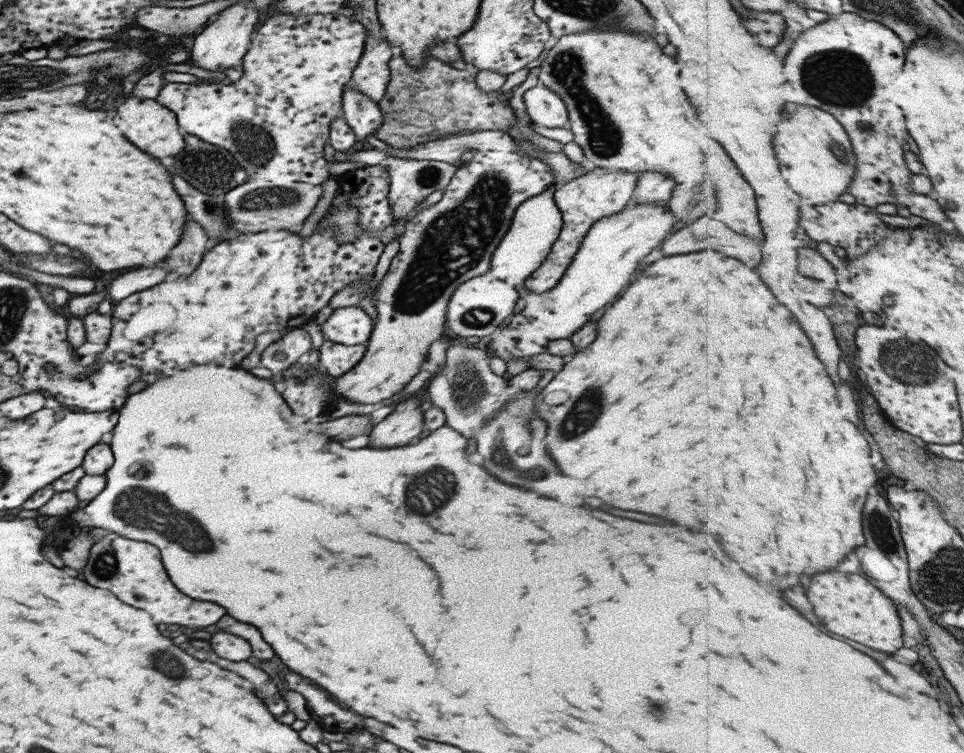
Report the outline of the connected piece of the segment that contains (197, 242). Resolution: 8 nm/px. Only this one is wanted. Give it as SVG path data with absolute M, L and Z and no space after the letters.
M188 218L180 242L176 244L174 252L166 260L168 268L170 268L170 274L166 278L168 282L180 278L180 276L188 276L190 272L196 270L196 266L202 260L202 252L206 248L208 238L205 228L199 222Z

